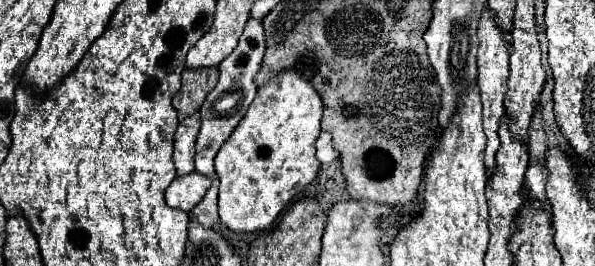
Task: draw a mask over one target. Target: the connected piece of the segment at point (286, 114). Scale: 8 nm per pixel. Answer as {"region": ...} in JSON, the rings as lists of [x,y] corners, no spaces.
{"region":[[[286,70],[258,88],[246,116],[216,154],[220,178],[218,214],[232,232],[258,232],[272,226],[276,216],[320,172],[314,142],[320,134],[322,100],[298,72]]]}

